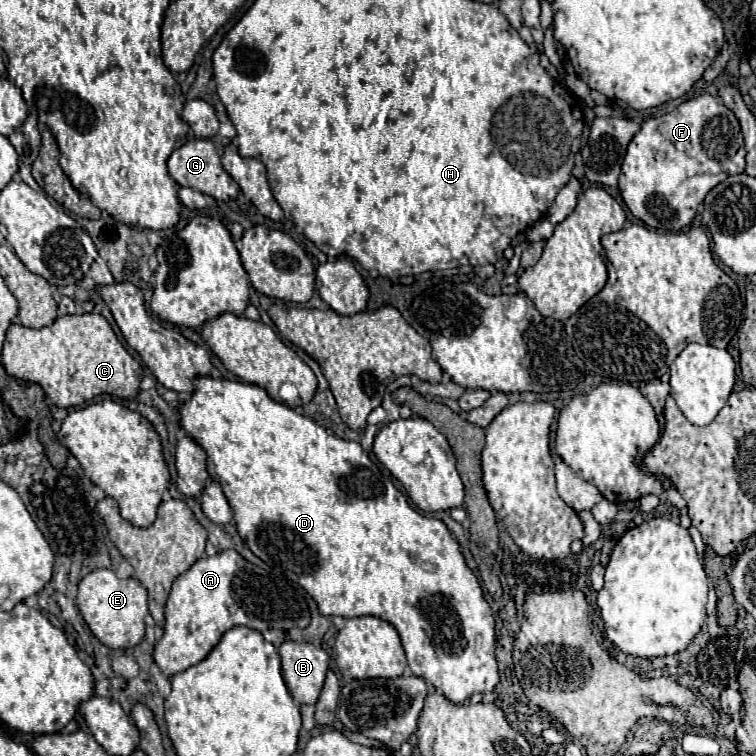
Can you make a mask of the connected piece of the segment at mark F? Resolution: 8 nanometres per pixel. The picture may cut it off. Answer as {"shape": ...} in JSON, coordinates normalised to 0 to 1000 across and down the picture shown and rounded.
{"shape":[[[943,126],[903,134],[888,149],[858,155],[824,208],[819,253],[832,279],[856,300],[903,306],[933,258],[964,231],[985,226],[985,192],[975,155]]]}

